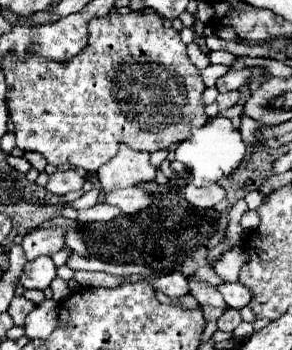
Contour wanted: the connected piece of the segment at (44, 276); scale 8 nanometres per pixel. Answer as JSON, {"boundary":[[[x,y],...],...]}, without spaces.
{"boundary":[[[38,257],[34,261],[28,261],[24,265],[24,271],[20,275],[20,283],[24,289],[40,289],[44,291],[50,287],[52,279],[56,277],[56,265],[50,257]]]}

